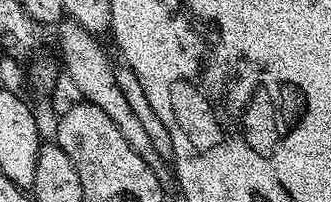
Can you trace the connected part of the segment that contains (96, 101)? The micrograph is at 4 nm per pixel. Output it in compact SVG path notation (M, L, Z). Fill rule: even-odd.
M71 19L63 20L57 28L60 37L60 45L64 55L64 63L62 65L64 71L68 73L71 83L75 89L83 96L85 102L91 105L98 106L108 114L113 123L120 128L120 132L128 144L137 153L140 158L152 167L154 175L163 185L169 184L172 179L172 169L169 162L166 162L157 154L156 147L150 141L149 134L145 132L145 128L141 125L140 119L137 118L132 107L128 104L128 99L121 94L120 88L116 87L114 63L111 63L106 55L103 47L100 45L101 40L92 36L88 31L85 31L80 25Z

